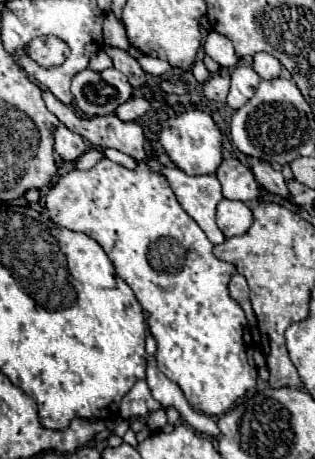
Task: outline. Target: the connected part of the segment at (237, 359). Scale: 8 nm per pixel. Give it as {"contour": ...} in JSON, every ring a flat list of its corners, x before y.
{"contour":[[104,158,102,162,98,162,98,164,96,164,94,168,90,168,90,170,84,170,84,172,72,170,72,172,68,172,66,176,62,176,60,182,54,184,54,186,50,188,50,192,46,194,46,208,48,208,50,218,52,218,54,224,64,226,64,228,74,230,74,232,88,234,90,238,94,238,94,240,104,248,104,252,108,254,108,258,112,260,112,264,114,264,114,268,116,268,116,274,132,288,132,292,134,292,136,300,140,302,140,306,144,308,144,312,150,314,150,316,146,318,146,324,148,324,150,334,154,336,156,346,158,346,158,350,156,350,158,368,162,370,162,374,164,374,168,380,176,382,176,384,182,388,184,396,188,398,188,402,192,404,194,410,204,412,204,414,208,414,208,416,220,416,220,414,224,414,224,412,236,402,236,398,244,396,248,390,252,390,252,388,256,386,258,372,256,372,256,364,254,364,254,360,252,360,252,346,250,346,252,338,246,340,246,334,244,334,244,326,246,326,246,330,248,330,248,322,246,322,246,316,244,316,244,310,240,308,240,304,234,302,234,300,230,298,230,294,228,294,228,284,230,284,230,278,236,274,236,268,234,268,234,264,222,262,222,260,218,260,218,258,214,256,214,252,212,252,212,250,214,250,214,244,206,238,206,234,204,234,202,228,196,224,196,220,190,218,190,216,184,212,184,208,178,204,178,200,176,200,176,196,174,196,170,184,168,184,168,180,166,180,164,176,152,172,144,162,138,162,138,168,136,168,136,170,128,170,128,168,120,166,120,164,114,164,112,160]]}

